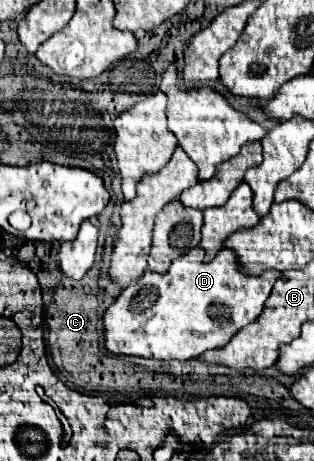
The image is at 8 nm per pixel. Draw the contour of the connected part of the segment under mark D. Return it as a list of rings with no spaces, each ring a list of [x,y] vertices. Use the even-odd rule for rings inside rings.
[[[196,247],[190,249],[180,259],[172,261],[166,273],[154,273],[146,269],[146,273],[128,285],[120,297],[108,307],[104,315],[104,329],[106,329],[106,349],[114,355],[140,355],[152,359],[178,359],[188,361],[200,357],[208,349],[216,349],[226,345],[236,331],[252,323],[264,309],[266,299],[274,283],[278,281],[280,273],[264,273],[264,275],[246,275],[240,271],[238,255],[232,249],[222,249],[212,261],[204,261],[206,251]]]

